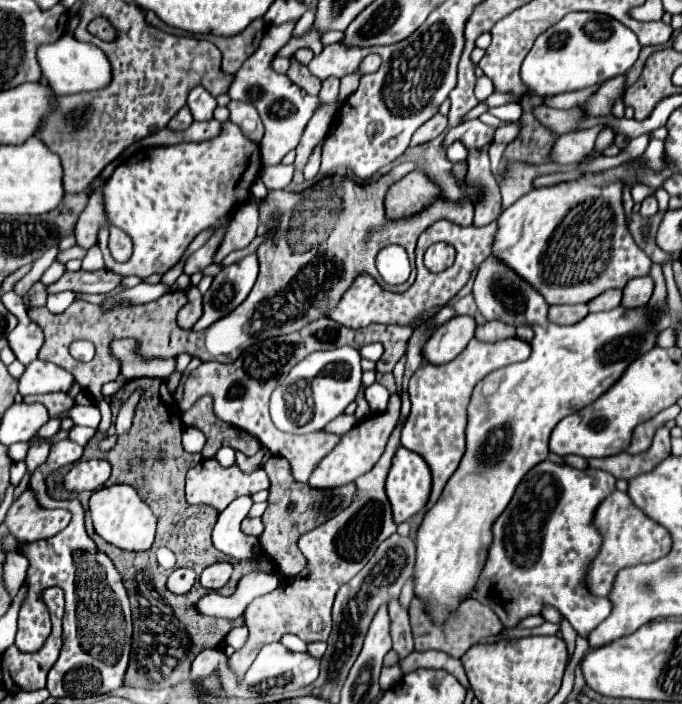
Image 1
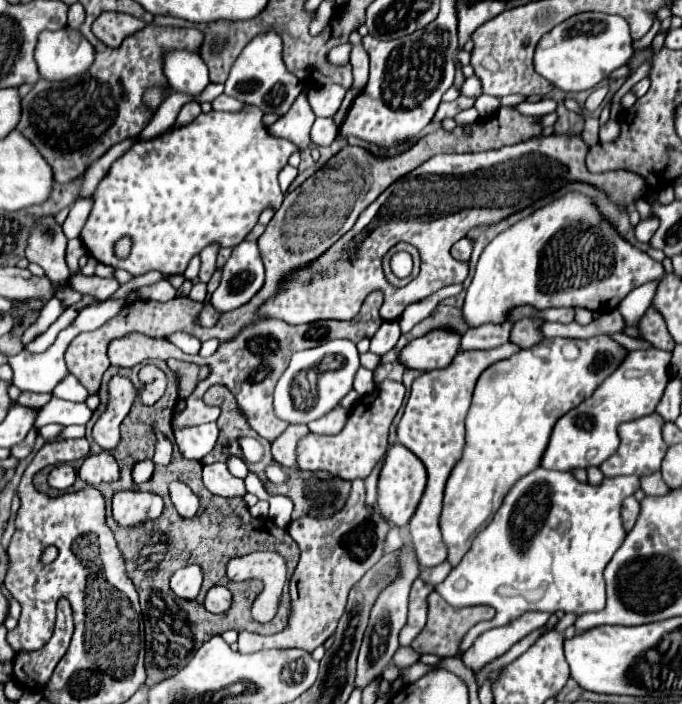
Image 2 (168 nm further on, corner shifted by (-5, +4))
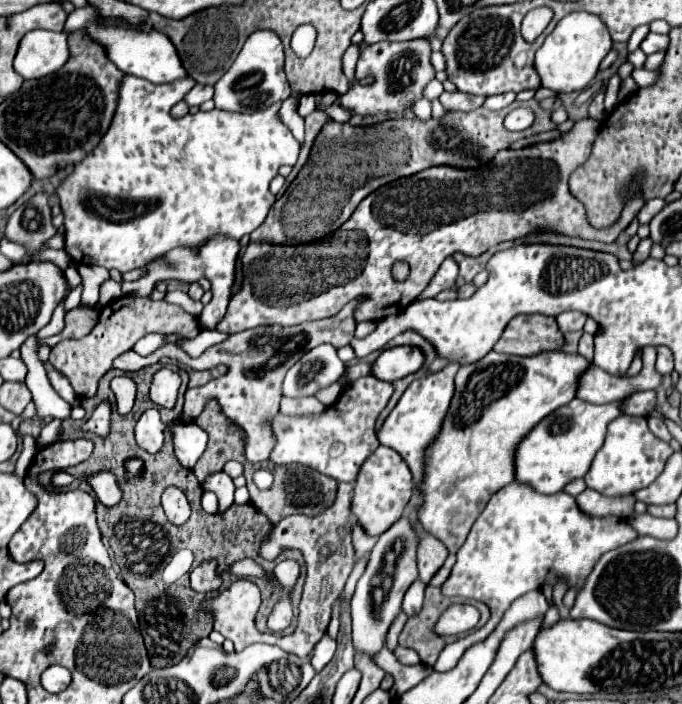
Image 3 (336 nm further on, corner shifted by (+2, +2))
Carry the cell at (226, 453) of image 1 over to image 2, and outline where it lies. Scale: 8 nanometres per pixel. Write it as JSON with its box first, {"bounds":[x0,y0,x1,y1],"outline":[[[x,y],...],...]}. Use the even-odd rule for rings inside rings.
{"bounds":[226,454,248,478],"outline":[[[234,454],[228,456],[226,466],[228,466],[228,470],[230,470],[234,476],[238,476],[238,478],[246,478],[246,474],[248,474],[248,466],[244,464],[244,460],[238,458],[238,456],[234,456]]]}

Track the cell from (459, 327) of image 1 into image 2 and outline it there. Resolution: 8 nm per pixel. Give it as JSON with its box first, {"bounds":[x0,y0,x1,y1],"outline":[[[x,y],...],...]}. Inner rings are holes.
{"bounds":[400,328,462,372],"outline":[[[434,328],[428,334],[414,338],[400,354],[404,366],[428,372],[434,368],[446,368],[460,350],[462,336],[454,328]]]}

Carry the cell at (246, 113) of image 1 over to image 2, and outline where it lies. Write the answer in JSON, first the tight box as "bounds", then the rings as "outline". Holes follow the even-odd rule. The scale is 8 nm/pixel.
{"bounds":[212,94,248,112],"outline":[[[220,94],[214,102],[212,102],[212,108],[214,110],[224,110],[224,112],[242,112],[248,104],[236,100],[236,98],[230,98],[226,94]]]}

